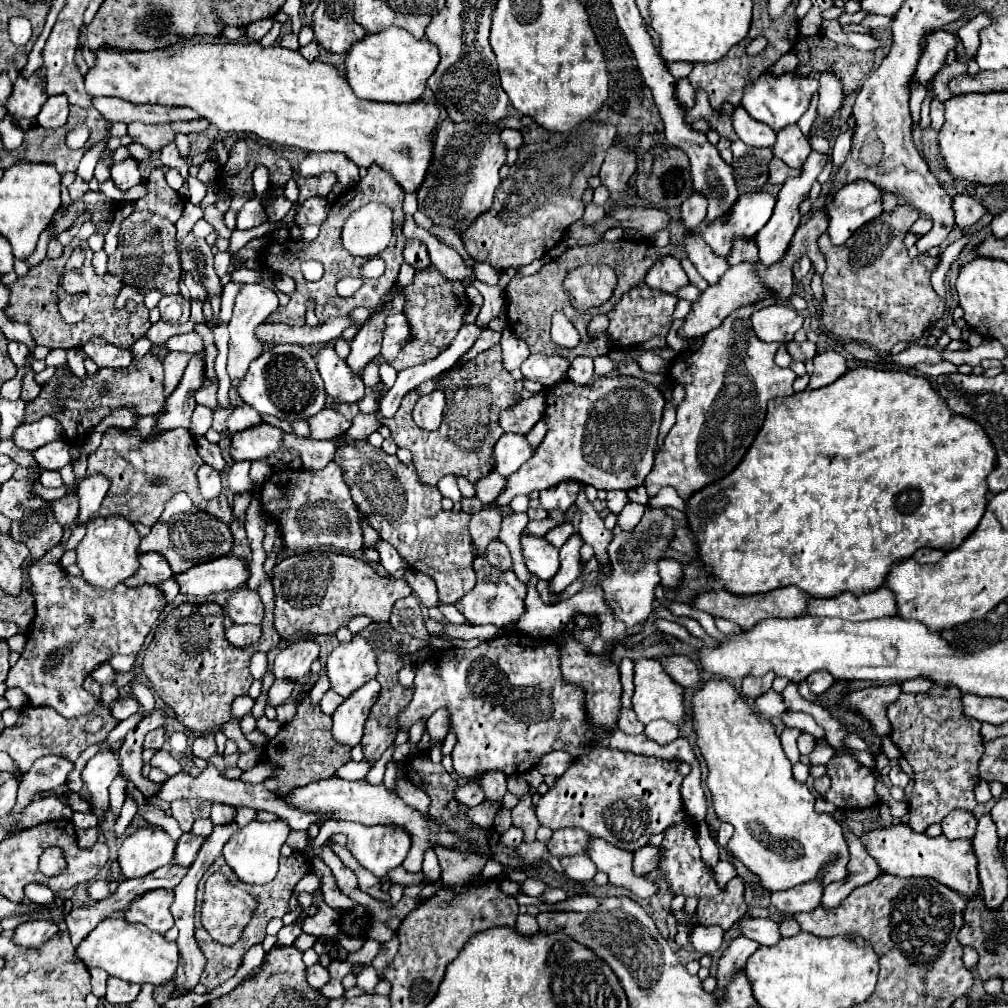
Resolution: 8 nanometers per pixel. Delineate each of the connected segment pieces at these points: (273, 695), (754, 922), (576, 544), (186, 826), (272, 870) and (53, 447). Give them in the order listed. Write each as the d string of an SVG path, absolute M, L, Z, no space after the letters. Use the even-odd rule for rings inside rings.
M274 681L274 685L272 685L270 691L268 691L268 699L266 699L266 703L272 705L272 707L282 705L282 703L290 697L294 685L296 685L296 683L290 683L290 681Z
M744 919L742 921L742 935L752 937L760 945L776 945L782 935L780 935L780 925L774 923L772 919Z
M572 533L568 541L560 547L560 571L550 579L552 593L564 591L580 575L580 547L584 545L578 533Z
M180 799L180 801L172 803L172 817L178 821L178 825L184 833L192 831L194 817L192 817L192 811L190 811L190 805L188 805L186 799Z
M282 819L270 822L253 820L246 827L238 829L236 837L232 837L232 841L228 841L228 845L224 845L222 855L224 855L226 863L232 867L232 871L238 875L240 881L254 883L254 885L264 885L264 883L272 881L278 873L280 849L286 843L290 831L292 831L290 825Z
M52 441L32 451L34 459L38 461L40 469L50 469L50 471L58 471L62 469L66 463L70 463L70 453L68 453L68 443L66 441Z

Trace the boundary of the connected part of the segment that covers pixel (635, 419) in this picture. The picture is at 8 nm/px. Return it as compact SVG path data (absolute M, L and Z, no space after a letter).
M598 377L590 385L576 385L568 379L562 379L556 385L546 387L544 391L546 391L544 419L548 433L544 441L534 449L532 457L514 475L506 479L502 493L490 503L492 509L508 505L516 495L530 495L532 491L542 491L562 481L582 481L598 489L622 489L622 491L634 489L644 483L646 475L654 467L656 435L664 409L664 397L656 387L636 377L618 377L618 379Z

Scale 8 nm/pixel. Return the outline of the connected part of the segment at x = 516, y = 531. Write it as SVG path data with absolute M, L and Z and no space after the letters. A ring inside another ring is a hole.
M525 512L512 513L502 517L502 525L500 525L500 541L508 545L510 549L510 557L512 557L512 569L518 573L520 581L528 581L530 571L524 565L524 557L522 557L522 545L520 542L521 532L525 529L529 521Z

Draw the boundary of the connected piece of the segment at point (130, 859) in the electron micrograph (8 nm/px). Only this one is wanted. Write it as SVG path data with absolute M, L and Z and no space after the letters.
M160 827L134 831L118 849L118 863L126 879L144 877L158 867L170 865L174 855L174 839Z

